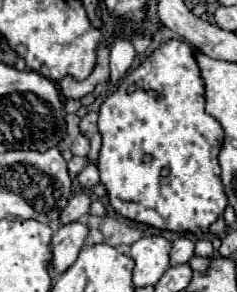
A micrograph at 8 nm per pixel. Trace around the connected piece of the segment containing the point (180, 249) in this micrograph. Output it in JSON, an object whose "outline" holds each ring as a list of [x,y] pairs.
{"outline":[[[187,236],[177,238],[173,242],[173,248],[171,248],[171,266],[189,262],[191,256],[193,256],[193,250],[195,250],[195,242],[193,240],[189,240]]]}

